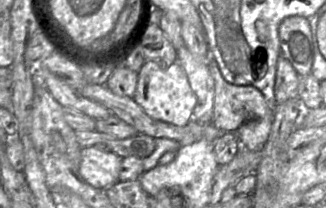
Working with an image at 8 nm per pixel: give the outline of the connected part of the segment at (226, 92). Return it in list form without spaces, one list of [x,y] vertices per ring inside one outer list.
[[[210,57],[208,66],[214,79],[212,123],[216,128],[223,132],[236,132],[248,121],[273,117],[273,110],[257,88],[227,82],[215,60]]]

